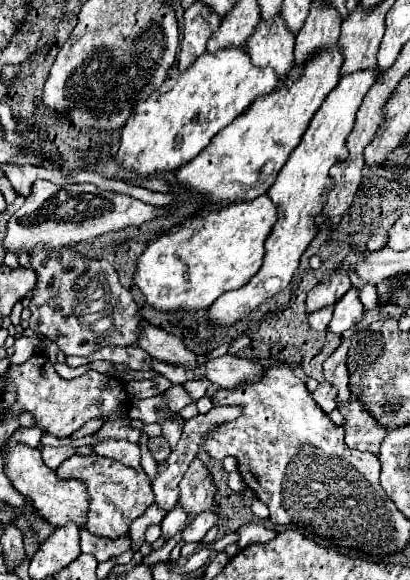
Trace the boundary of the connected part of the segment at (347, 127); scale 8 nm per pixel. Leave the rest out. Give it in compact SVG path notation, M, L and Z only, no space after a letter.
M363 70L357 74L349 74L339 80L339 84L331 90L331 94L325 98L321 108L315 112L315 116L309 122L307 132L301 138L301 144L293 150L287 164L281 168L277 180L269 188L267 196L273 200L277 208L277 224L273 226L271 234L265 240L265 256L261 270L241 288L233 292L225 292L219 296L209 308L207 308L207 322L211 326L231 326L245 318L251 310L255 310L259 304L263 304L267 298L275 296L277 292L285 290L299 266L299 258L305 252L305 248L315 238L315 216L319 214L323 202L325 202L325 188L331 186L329 182L329 168L333 162L345 158L347 148L345 140L353 130L355 114L361 106L363 96L367 90L375 84L375 80L381 76L379 70Z

